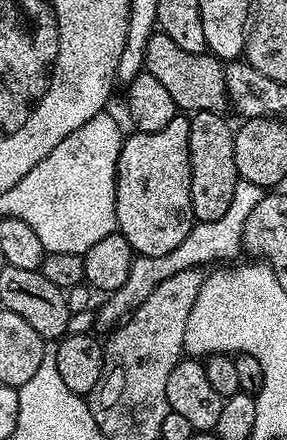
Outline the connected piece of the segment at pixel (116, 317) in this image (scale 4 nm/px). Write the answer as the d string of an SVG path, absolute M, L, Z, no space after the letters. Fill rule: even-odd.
M237 179L234 186L233 197L231 198L230 207L220 218L213 222L197 221L191 228L190 234L182 240L181 245L170 250L167 254L162 255L135 255L132 259L129 277L126 282L119 286L118 289L107 293L100 304L100 309L94 312L94 328L97 333L107 333L109 330L117 327L125 318L135 312L136 307L142 302L146 302L153 290L156 289L166 278L173 277L174 274L181 273L182 270L190 268L200 268L202 264L208 262L228 262L230 258L241 255L243 251L243 238L246 219L250 213L261 201L264 190L253 183ZM100 331L100 332L99 332Z

